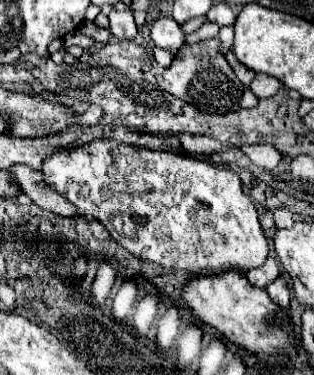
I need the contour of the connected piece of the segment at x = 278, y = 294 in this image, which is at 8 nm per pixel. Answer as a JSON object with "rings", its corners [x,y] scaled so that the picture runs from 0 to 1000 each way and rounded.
{"rings":[[[898,736],[885,747],[873,747],[873,757],[854,757],[847,779],[892,821],[924,816],[924,768],[917,768],[917,757],[911,757],[911,747]]]}

